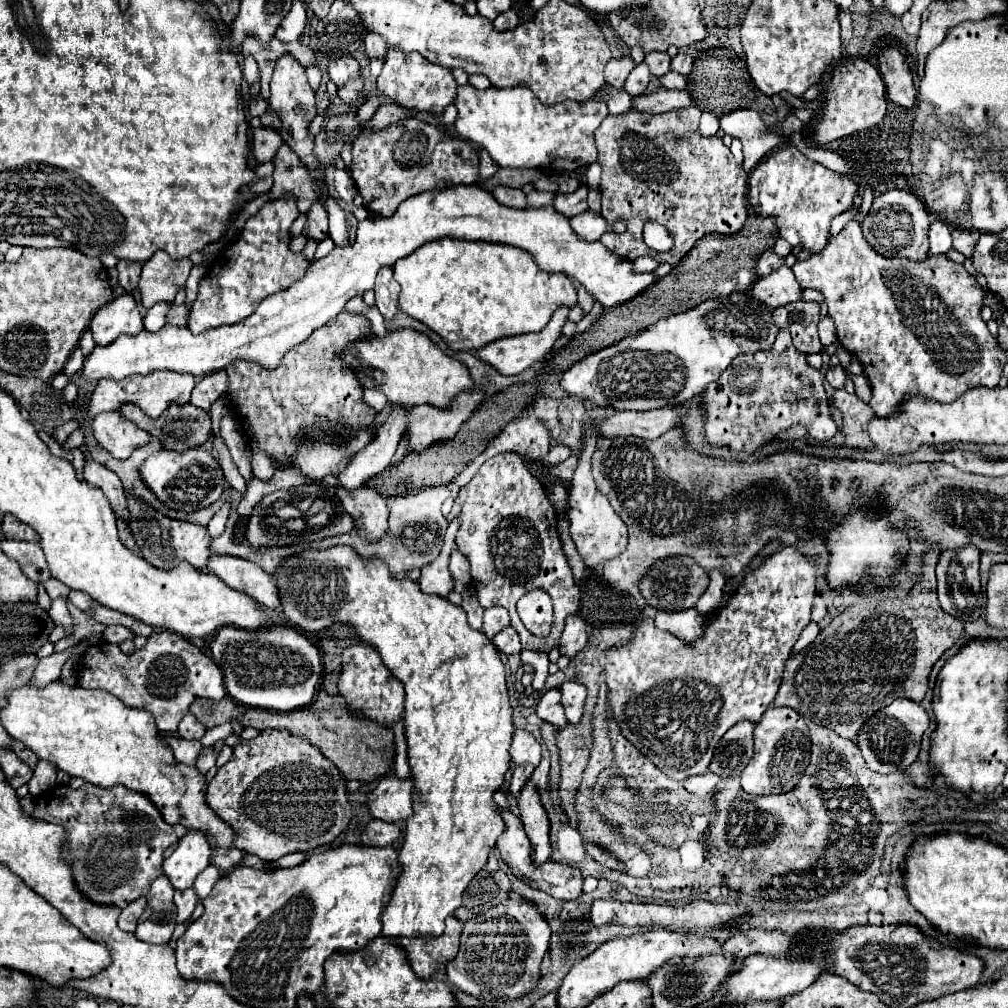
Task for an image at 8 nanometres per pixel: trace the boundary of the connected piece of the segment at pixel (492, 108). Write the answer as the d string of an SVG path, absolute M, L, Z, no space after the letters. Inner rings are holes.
M463 85L457 89L455 107L455 133L465 141L485 147L499 167L551 167L555 171L569 173L597 161L593 133L609 115L603 101L587 101L583 105L565 101L553 107L545 107L525 85L507 89L475 89L471 85Z

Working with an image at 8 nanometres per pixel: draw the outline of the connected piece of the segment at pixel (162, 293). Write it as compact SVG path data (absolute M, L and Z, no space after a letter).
M157 251L145 265L139 281L141 305L145 309L155 303L173 303L179 287L185 287L185 281L191 273L193 263L189 259L171 259L165 251Z

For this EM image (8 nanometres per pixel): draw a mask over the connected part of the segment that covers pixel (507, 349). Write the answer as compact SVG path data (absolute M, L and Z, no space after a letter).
M561 307L547 323L547 327L539 333L515 335L491 341L489 345L477 351L477 357L491 367L495 367L501 375L519 375L535 361L545 359L545 355L553 349L555 339L561 335L563 325L567 323L569 309Z

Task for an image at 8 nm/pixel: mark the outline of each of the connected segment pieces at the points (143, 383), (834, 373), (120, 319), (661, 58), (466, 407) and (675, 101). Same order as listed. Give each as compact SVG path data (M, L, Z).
M153 371L147 375L133 375L125 377L121 381L113 379L101 379L97 383L97 389L93 391L91 405L87 409L87 419L93 419L95 415L103 411L117 411L123 403L133 403L139 409L143 409L149 417L159 417L169 405L183 405L189 403L191 391L195 387L195 377L187 373L175 373L175 371Z
M837 365L837 367L833 367L833 369L829 367L827 373L825 373L825 379L827 379L827 383L829 383L831 387L841 389L843 383L845 383L845 371L843 371L843 367L841 367L841 365Z
M121 295L113 299L109 305L101 307L91 323L89 331L97 345L111 345L119 335L137 335L143 331L143 317L139 313L139 305L131 295Z
M647 53L647 57L645 57L645 63L649 65L649 69L651 69L651 75L655 75L655 77L661 77L661 75L665 75L667 71L669 71L669 65L671 65L671 57L669 57L669 53Z
M477 387L475 391L459 395L449 409L437 409L431 405L411 407L407 413L407 451L421 453L423 449L431 447L439 441L451 441L459 427L469 419L475 407L483 399L483 389Z
M659 89L655 93L635 97L633 109L645 109L649 113L665 113L665 111L681 109L681 107L689 107L689 105L693 105L693 97L687 91Z

